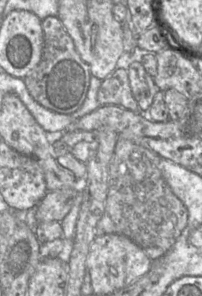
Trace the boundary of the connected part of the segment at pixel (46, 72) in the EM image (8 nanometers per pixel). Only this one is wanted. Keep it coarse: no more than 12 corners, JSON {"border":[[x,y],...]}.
{"border":[[57,16],[41,22],[43,51],[24,78],[43,107],[71,114],[91,72]]}

